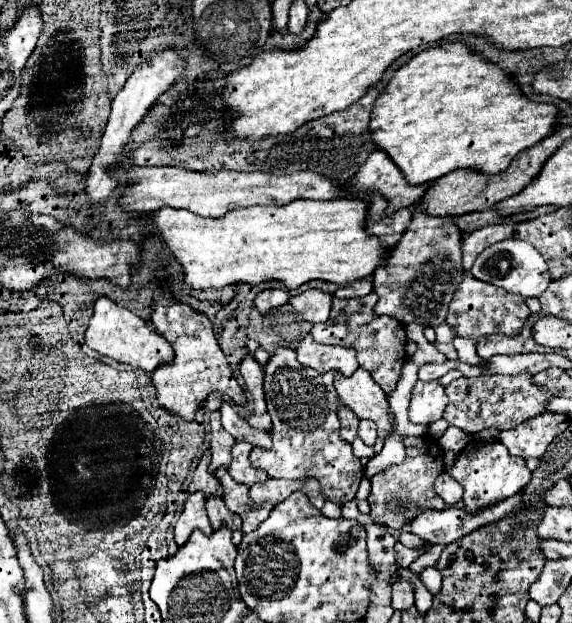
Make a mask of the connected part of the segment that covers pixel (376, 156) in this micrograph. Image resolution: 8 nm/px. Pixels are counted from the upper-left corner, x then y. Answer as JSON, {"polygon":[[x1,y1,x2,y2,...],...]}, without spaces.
{"polygon":[[375,151,373,155,369,155,369,159,361,165,361,171,357,171,357,175,347,183,347,187,351,191,359,191,359,193,379,191,381,195,385,195,387,201,389,201,389,211,385,211,385,213,397,211,399,207,411,207,413,203,421,201,421,197,427,193,429,185,431,183,423,183,423,185,411,185,411,183,407,183,407,179,401,173,401,169,387,157,385,151]]}

